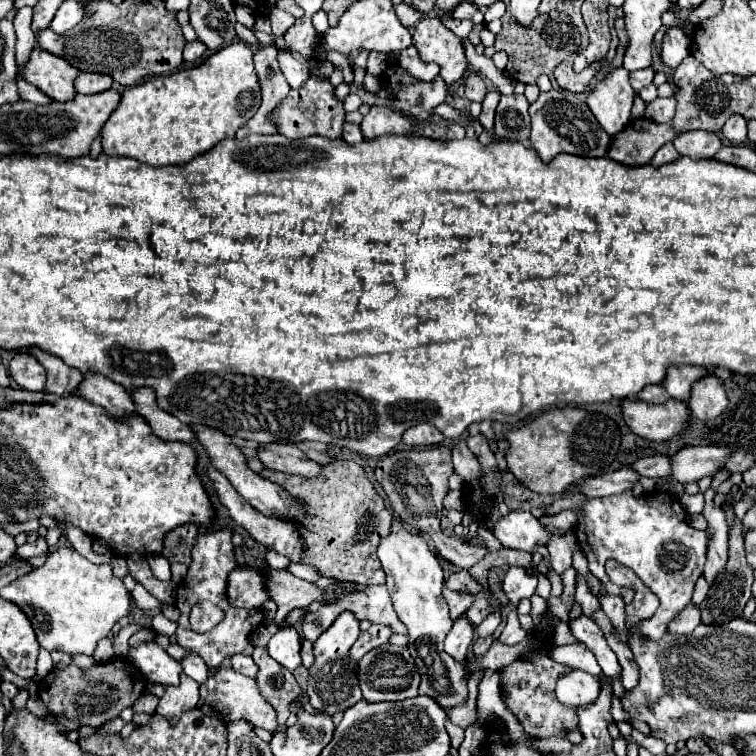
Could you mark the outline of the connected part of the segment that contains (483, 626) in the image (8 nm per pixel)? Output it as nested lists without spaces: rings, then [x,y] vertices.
[[[490,613],[478,627],[476,627],[476,637],[488,637],[496,631],[496,627],[500,625],[500,613]]]

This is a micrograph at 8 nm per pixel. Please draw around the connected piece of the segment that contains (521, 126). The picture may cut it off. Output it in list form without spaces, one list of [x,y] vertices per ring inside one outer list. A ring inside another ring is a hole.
[[[502,95],[496,109],[494,135],[508,141],[522,141],[526,145],[530,137],[528,105],[524,95]]]

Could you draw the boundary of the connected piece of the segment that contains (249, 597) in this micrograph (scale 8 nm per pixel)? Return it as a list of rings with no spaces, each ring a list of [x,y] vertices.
[[[236,567],[234,571],[230,571],[230,579],[226,585],[226,597],[234,607],[256,609],[264,601],[268,601],[264,583],[266,579],[260,569]]]

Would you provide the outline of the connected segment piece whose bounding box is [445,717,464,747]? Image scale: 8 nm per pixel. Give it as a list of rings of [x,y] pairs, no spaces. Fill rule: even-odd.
[[[448,717],[446,718],[445,727],[450,736],[452,747],[459,747],[464,740],[464,729],[454,725]]]

